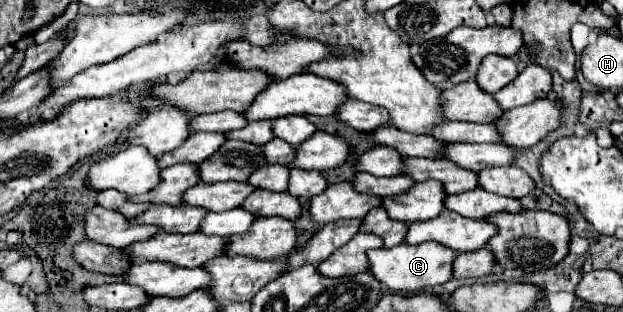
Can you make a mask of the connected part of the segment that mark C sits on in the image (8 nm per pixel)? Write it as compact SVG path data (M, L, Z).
M401 243L393 249L369 249L367 257L371 261L371 273L391 291L401 291L401 293L413 293L413 291L423 291L433 285L443 285L453 277L453 259L457 257L457 251L441 245L441 243L419 243L419 245L407 245Z

